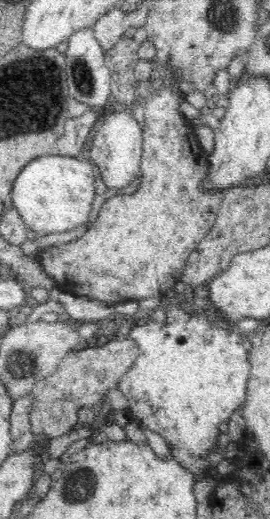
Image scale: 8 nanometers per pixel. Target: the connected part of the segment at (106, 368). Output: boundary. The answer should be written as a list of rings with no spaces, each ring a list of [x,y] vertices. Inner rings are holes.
[[[103,337],[102,339],[103,342],[97,347],[91,346],[68,352],[59,361],[58,367],[52,375],[34,381],[34,387],[29,391],[33,397],[33,406],[29,415],[33,435],[48,437],[51,440],[68,433],[74,425],[78,424],[78,409],[92,407],[92,405],[100,403],[107,391],[117,388],[121,378],[132,368],[139,354],[138,346],[133,339],[122,339],[122,341],[114,341],[111,337]]]

